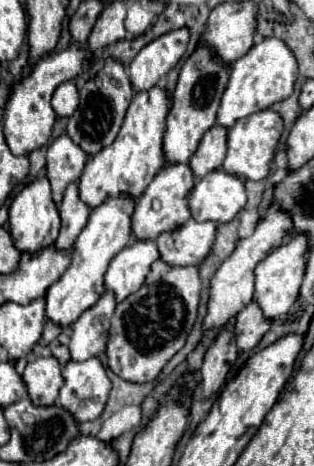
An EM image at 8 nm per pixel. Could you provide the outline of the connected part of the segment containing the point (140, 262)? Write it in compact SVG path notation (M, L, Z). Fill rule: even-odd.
M132 242L112 258L104 276L106 290L116 296L116 302L122 302L144 284L152 262L158 258L154 242Z

